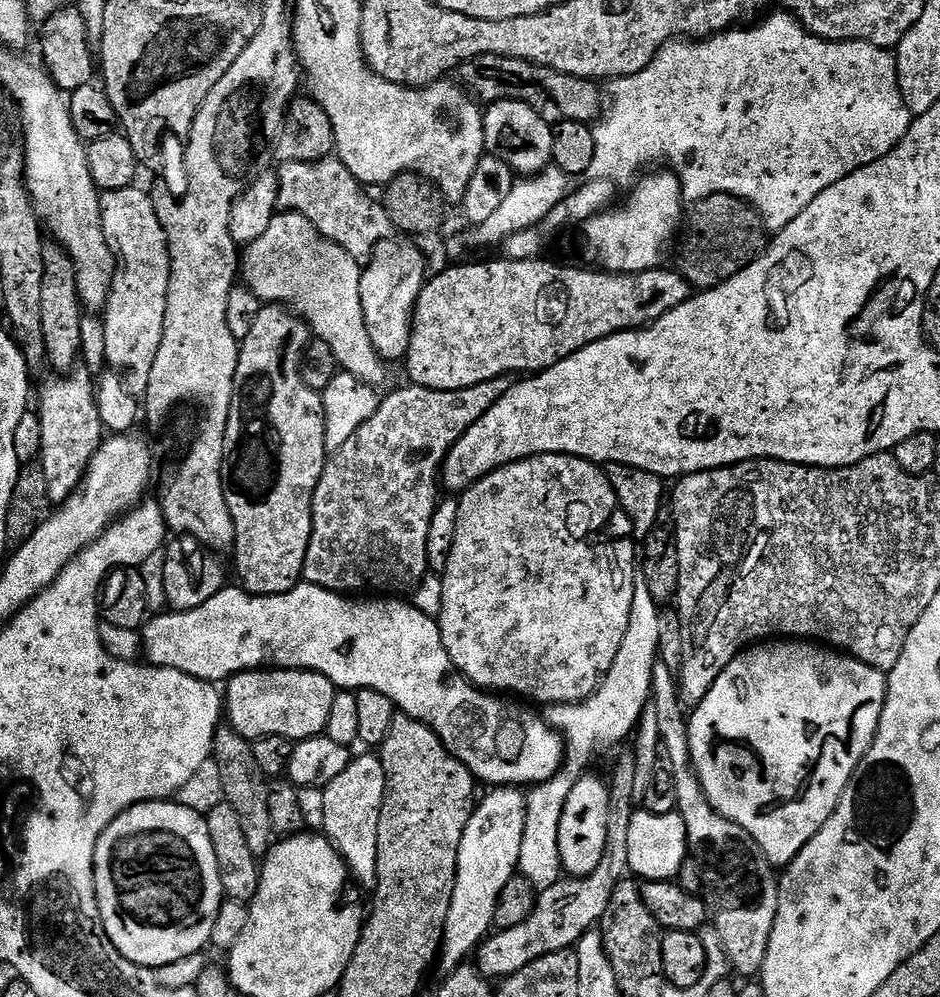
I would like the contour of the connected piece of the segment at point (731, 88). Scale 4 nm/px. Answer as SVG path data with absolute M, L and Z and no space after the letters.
M776 10L763 17L764 24L756 24L753 28L736 26L716 36L685 42L683 39L673 40L658 50L655 60L651 60L638 74L617 76L607 85L606 114L595 121L592 128L594 136L594 160L590 162L587 175L591 179L609 179L617 186L631 185L634 178L639 177L655 160L665 160L667 167L674 173L680 184L680 195L685 201L695 202L702 198L710 198L714 194L730 194L737 196L755 208L756 213L764 220L764 231L775 234L790 226L822 190L830 190L834 182L842 182L850 174L860 168L870 166L870 162L878 162L890 150L902 142L902 138L911 126L914 113L906 106L896 73L896 57L887 48L879 48L869 40L823 40L807 32L795 16Z

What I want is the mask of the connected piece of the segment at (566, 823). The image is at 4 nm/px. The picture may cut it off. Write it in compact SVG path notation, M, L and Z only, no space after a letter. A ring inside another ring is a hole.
M591 774L581 776L574 790L570 790L570 798L566 798L562 822L558 828L560 866L569 877L589 876L598 870L606 850L606 814L609 810L608 784Z

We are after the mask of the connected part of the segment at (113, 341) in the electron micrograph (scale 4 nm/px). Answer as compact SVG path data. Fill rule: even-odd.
M140 186L101 193L99 210L103 234L115 258L111 293L102 312L107 365L120 375L128 394L142 398L149 388L150 373L165 328L169 290L168 236L162 230L151 195Z

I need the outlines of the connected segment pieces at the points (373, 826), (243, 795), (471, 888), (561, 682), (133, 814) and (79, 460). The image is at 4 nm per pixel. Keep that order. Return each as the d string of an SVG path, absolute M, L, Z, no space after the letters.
M357 755L334 778L330 783L323 787L325 796L325 824L323 826L323 835L332 841L344 863L348 865L348 871L351 879L360 884L365 884L368 890L375 889L376 871L378 870L378 818L382 814L382 802L386 794L386 770L382 766L379 755L372 756Z
M227 726L216 729L216 737L212 743L212 759L218 764L221 775L224 801L238 814L238 823L242 825L242 834L250 845L250 850L257 858L268 855L268 849L274 843L269 811L270 784L264 772L259 768L252 754L252 744L242 734Z
M496 786L491 789L488 797L481 799L472 811L470 822L466 822L466 830L462 834L462 842L458 846L458 870L454 882L454 898L450 902L450 914L446 914L444 938L438 953L438 964L451 974L465 963L464 960L475 953L477 947L484 943L494 928L494 906L498 906L498 894L506 887L506 882L517 875L522 854L522 838L529 831L528 804L519 787Z
M546 454L531 456L483 476L477 484L472 484L459 497L457 534L454 535L453 549L450 550L446 570L442 573L442 606L438 617L442 646L450 654L450 662L468 683L492 694L525 696L539 706L553 704L578 704L594 695L597 686L604 681L604 675L614 666L622 638L630 626L630 610L634 606L634 586L638 579L638 548L628 540L608 540L605 544L595 544L592 539L596 531L616 512L618 505L614 489L605 476L605 469L590 460L577 456Z
M150 800L143 804L135 804L130 810L126 810L118 818L114 818L114 822L110 822L110 826L106 826L106 830L98 838L94 850L94 886L100 911L100 928L104 935L116 947L118 954L122 954L138 966L153 970L166 966L166 962L178 962L178 958L186 958L195 952L204 952L211 945L215 919L218 918L220 907L226 901L222 878L218 870L218 854L214 854L214 842L210 842L207 819L180 803L168 800Z
M49 375L49 380L40 388L38 415L42 426L42 450L38 463L45 472L48 499L52 502L63 502L73 496L84 481L94 454L106 439L93 381L76 375Z

